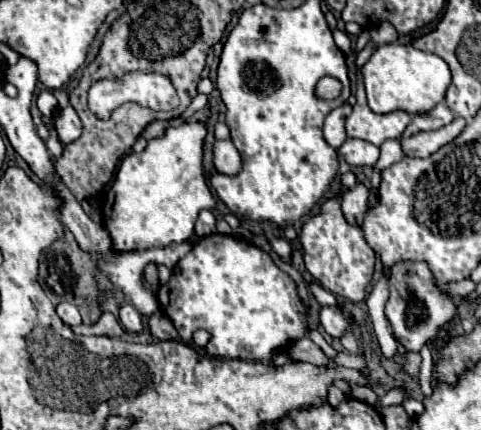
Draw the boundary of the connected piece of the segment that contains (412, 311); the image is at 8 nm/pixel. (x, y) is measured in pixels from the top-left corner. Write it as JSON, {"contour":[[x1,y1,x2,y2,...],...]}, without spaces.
{"contour":[[401,261,391,269,391,281,389,281,389,301,385,307,385,315,391,323,393,337,407,349,407,351,419,351,429,339,437,337,437,331,457,317,457,309,449,295,441,293,437,289,437,283,433,281,433,275,425,263,411,263]]}

